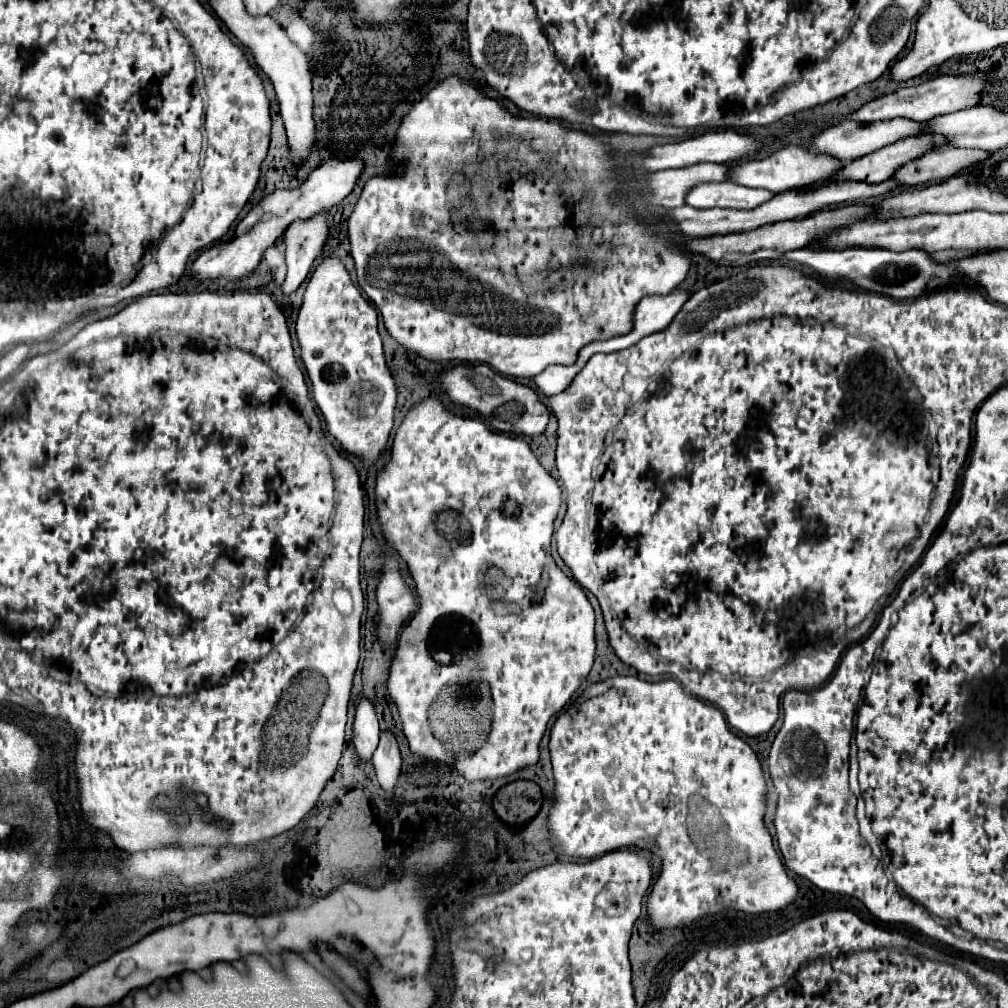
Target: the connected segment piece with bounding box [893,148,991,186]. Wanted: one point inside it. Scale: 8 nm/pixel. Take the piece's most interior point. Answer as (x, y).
(937, 166)

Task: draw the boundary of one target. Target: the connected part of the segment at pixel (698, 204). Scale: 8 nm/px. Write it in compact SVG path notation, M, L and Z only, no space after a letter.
M711 182L695 186L689 196L687 204L693 208L735 208L735 210L753 210L763 202L771 200L773 194L769 190L755 190L741 184L727 184L727 182Z

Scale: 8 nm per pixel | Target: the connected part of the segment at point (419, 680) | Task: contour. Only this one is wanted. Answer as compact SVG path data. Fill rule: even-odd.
M425 398L417 402L409 412L405 414L401 426L395 432L391 450L389 450L389 460L383 464L383 468L377 470L377 480L375 480L375 506L377 506L377 522L382 529L387 543L393 547L396 554L407 564L409 574L415 582L415 592L419 600L417 612L411 616L407 622L407 634L403 628L403 636L399 636L399 646L395 650L395 656L391 660L389 668L389 678L387 678L387 692L391 700L395 702L405 738L409 742L409 748L413 754L433 760L433 762L445 762L451 766L453 774L459 774L467 782L479 782L479 780L495 780L509 776L525 766L533 766L539 762L539 742L545 734L547 722L551 716L555 716L573 696L573 692L581 686L581 682L587 678L593 658L595 658L596 642L593 628L595 628L595 614L593 606L589 604L583 588L579 582L571 580L553 560L551 556L551 536L553 536L553 522L557 518L557 512L561 508L561 488L559 484L543 470L543 466L537 462L535 454L531 452L529 444L523 438L513 438L501 432L493 432L487 428L481 420L477 418L465 418L449 412L439 400L435 398ZM443 510L455 510L461 512L467 522L471 524L471 538L467 544L451 544L443 536L439 536L433 516ZM443 650L451 656L451 664L437 664L433 660L433 652ZM459 682L475 682L475 684L485 684L489 688L491 699L477 699L477 691L465 693L466 687L459 688ZM469 698L474 698L475 705L469 704Z

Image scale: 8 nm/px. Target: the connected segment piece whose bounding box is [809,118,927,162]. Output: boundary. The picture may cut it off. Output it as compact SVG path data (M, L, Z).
M893 118L893 120L879 120L879 122L871 122L871 124L863 124L863 122L855 122L855 120L847 120L847 122L841 122L839 126L831 126L827 128L825 132L821 132L813 144L809 146L811 150L815 152L825 152L825 154L831 154L843 162L851 162L851 160L857 160L857 158L863 158L865 154L871 154L873 150L879 150L879 148L885 148L889 144L895 144L903 138L909 138L909 136L917 136L925 130L927 122L915 122L915 120L909 120L909 118Z

